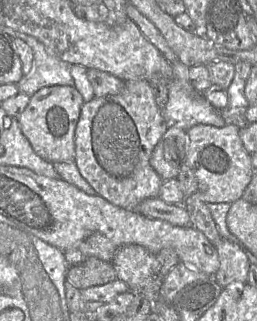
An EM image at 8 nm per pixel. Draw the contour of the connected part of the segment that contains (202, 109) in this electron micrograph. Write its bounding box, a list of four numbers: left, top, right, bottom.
[162,62,225,131]

